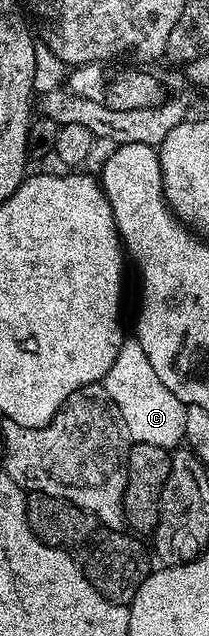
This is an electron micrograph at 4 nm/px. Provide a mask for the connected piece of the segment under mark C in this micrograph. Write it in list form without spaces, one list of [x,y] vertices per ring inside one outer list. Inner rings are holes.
[[[123,338],[120,353],[116,353],[116,361],[112,361],[112,369],[108,369],[104,385],[108,389],[108,397],[116,401],[116,409],[120,411],[120,417],[124,417],[124,425],[133,442],[174,449],[185,440],[187,404],[164,389],[152,365],[148,365],[148,357],[144,357],[144,349],[140,349],[137,338]]]

